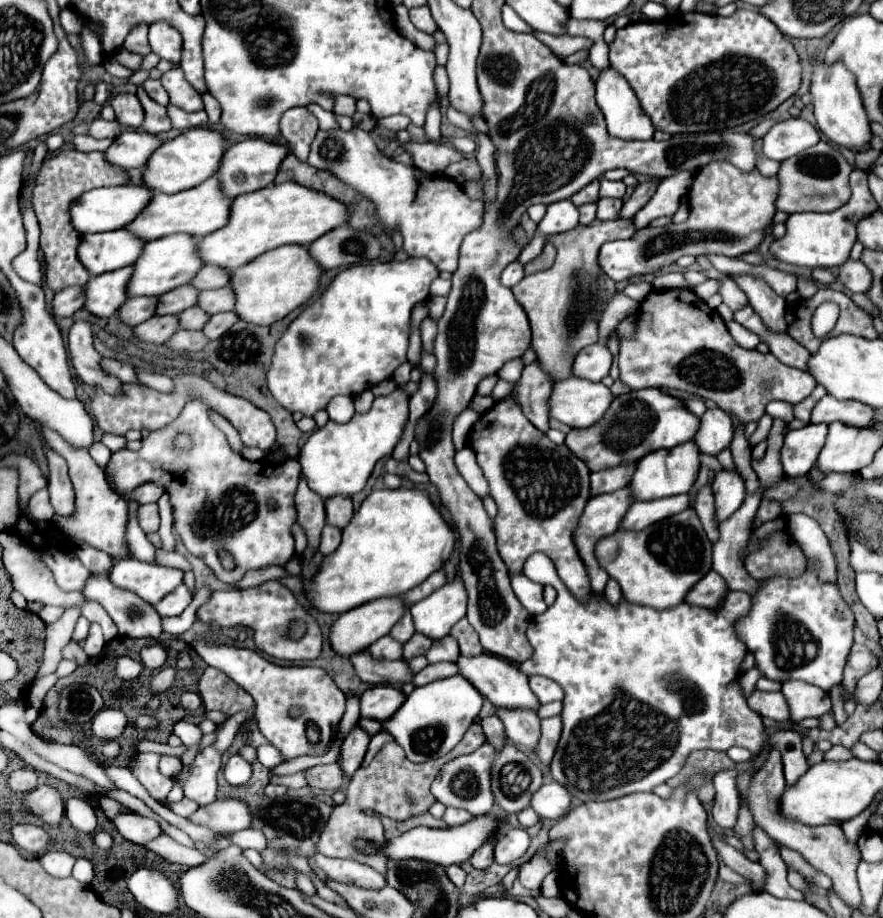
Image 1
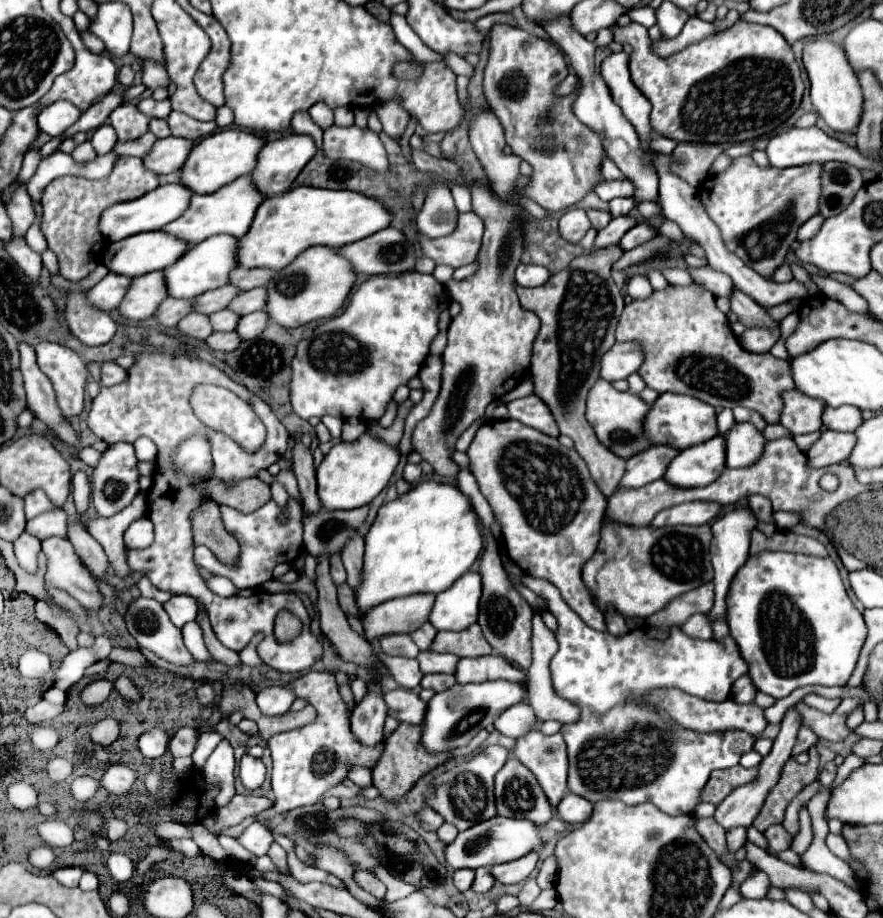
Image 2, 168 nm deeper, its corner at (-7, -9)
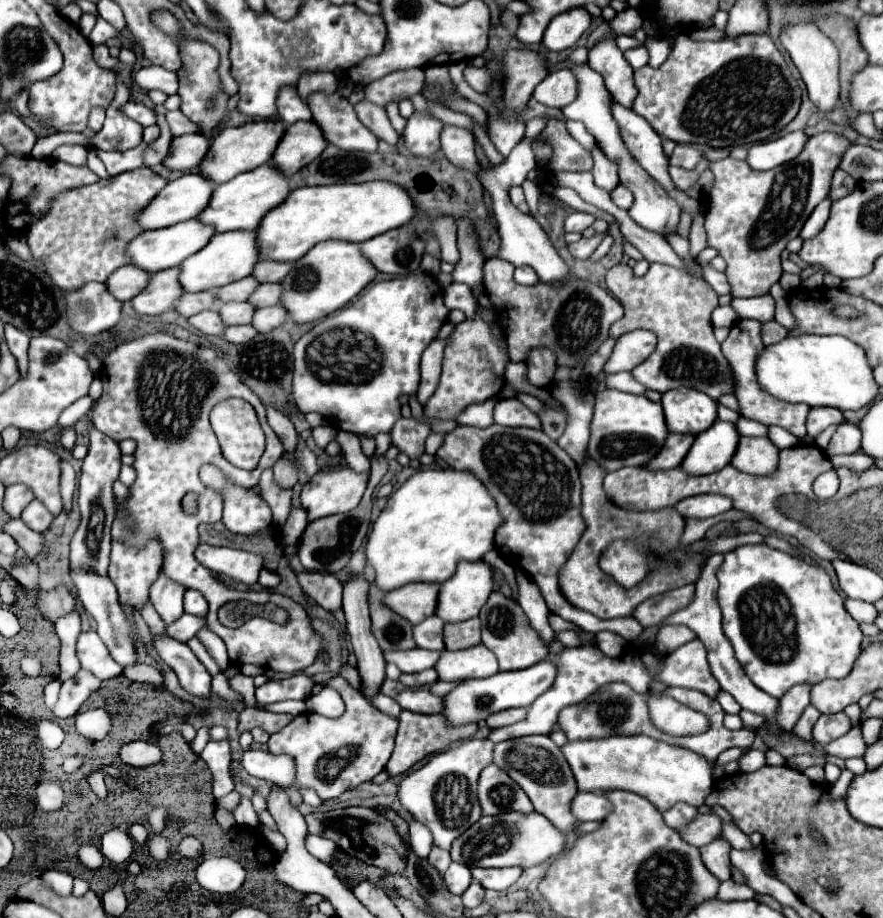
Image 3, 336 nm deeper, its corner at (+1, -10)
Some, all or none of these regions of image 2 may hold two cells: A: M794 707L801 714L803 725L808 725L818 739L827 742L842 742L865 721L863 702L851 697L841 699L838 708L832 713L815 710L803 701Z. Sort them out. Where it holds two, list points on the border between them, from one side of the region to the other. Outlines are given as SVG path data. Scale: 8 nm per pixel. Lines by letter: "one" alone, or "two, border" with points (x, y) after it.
A: two, border (861, 701), (846, 718), (846, 725), (850, 731)

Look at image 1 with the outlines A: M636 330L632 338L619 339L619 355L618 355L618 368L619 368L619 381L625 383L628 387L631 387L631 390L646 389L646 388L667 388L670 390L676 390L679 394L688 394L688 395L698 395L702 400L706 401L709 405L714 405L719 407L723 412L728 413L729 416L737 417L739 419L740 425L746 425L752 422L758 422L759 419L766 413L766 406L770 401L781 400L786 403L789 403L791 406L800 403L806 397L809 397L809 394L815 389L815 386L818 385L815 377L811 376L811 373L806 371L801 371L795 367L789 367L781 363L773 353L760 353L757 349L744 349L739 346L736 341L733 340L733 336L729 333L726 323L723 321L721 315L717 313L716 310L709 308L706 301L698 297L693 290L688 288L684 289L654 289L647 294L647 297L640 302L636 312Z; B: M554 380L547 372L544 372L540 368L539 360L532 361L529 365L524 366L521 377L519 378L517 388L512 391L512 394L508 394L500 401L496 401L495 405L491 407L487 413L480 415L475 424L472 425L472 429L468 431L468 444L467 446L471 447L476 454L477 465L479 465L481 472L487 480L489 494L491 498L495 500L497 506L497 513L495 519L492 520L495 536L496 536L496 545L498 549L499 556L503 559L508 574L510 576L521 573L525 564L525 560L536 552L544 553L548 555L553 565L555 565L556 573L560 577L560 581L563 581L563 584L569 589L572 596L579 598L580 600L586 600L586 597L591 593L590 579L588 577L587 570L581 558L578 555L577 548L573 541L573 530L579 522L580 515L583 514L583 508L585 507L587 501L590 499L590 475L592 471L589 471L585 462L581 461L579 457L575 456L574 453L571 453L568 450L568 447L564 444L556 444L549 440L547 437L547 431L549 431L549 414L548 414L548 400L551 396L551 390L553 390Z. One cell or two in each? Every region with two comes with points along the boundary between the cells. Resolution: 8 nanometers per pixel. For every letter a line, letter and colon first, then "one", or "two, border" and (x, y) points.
A: one
B: two, border (511, 395), (518, 402), (524, 416), (545, 434)

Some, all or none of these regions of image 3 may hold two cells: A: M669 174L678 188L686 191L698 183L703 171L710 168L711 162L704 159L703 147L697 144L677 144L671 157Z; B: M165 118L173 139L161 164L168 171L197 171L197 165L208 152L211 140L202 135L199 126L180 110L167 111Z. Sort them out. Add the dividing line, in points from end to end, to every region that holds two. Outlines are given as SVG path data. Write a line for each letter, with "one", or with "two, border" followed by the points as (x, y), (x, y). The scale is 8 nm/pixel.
A: two, border (703, 158), (694, 168), (690, 169), (672, 165)
B: two, border (200, 132), (182, 133), (173, 137)

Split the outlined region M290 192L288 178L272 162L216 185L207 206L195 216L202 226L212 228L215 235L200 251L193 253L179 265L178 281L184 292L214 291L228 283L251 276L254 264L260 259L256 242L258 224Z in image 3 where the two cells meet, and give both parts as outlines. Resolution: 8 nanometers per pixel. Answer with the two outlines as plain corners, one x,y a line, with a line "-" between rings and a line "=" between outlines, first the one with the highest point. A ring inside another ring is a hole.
272,162
265,163
253,171
235,175
234,179
216,185
203,211
195,216
202,226
209,226
215,234
234,231
256,231
260,220
270,209
280,205
289,195
289,181
=
234,231
215,234
206,246
193,253
179,265
179,286
185,293
214,291
228,283
251,276
259,258
256,231

